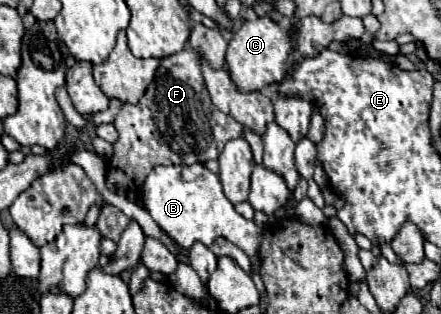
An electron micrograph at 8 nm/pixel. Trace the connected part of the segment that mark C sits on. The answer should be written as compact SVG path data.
M270 17L244 21L242 27L234 31L234 37L228 43L226 69L230 71L230 77L236 87L240 87L240 91L262 91L264 87L274 85L286 77L290 47L290 35L284 33Z

